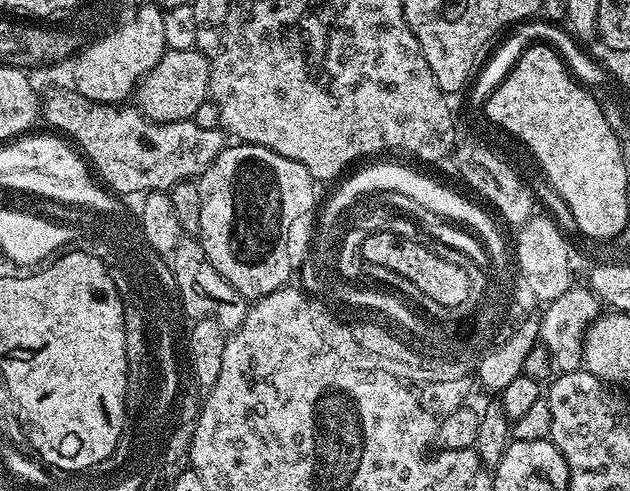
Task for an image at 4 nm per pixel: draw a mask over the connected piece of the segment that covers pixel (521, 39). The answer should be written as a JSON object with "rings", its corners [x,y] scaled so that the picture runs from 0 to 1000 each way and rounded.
{"rings":[[[837,45],[825,51],[814,67],[783,110],[776,126],[768,134],[767,143],[759,145],[752,157],[744,185],[748,183],[746,214],[754,220],[768,218],[776,196],[783,189],[784,181],[795,171],[798,159],[816,138],[822,120],[835,104],[840,92],[851,81],[860,81],[871,88],[876,96],[883,98],[886,112],[897,124],[897,132],[903,138],[905,149],[911,161],[927,171],[935,179],[946,179],[944,175],[957,173],[963,163],[962,143],[948,126],[944,126],[924,98],[927,98],[917,84],[889,51],[875,45],[857,45],[859,49],[846,49],[852,45]]]}

